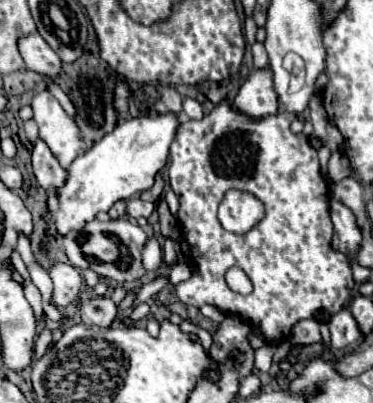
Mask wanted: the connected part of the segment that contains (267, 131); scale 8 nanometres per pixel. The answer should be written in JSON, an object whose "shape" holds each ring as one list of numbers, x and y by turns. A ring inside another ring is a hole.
{"shape":[[222,102,200,120,180,122,170,146,170,186,180,202,176,218,184,226,184,240,188,244,188,258,192,264,192,276,176,286,178,298,196,308,212,304,228,316,240,316,248,324,258,326,264,340,270,344,280,344,282,336,288,340,292,326,298,320,312,318,318,310,336,314,340,308,348,306,354,288,348,258,330,246,334,232,330,220,330,194,328,184,320,176,316,150,308,144,308,138,302,132,294,134,290,130,290,122,294,118,296,114,282,110,254,120],[228,190,254,194,266,208,264,218,246,234,226,232,218,222,218,206],[232,266,242,268,252,280,254,290,250,294,242,296,226,286,224,274]]}

